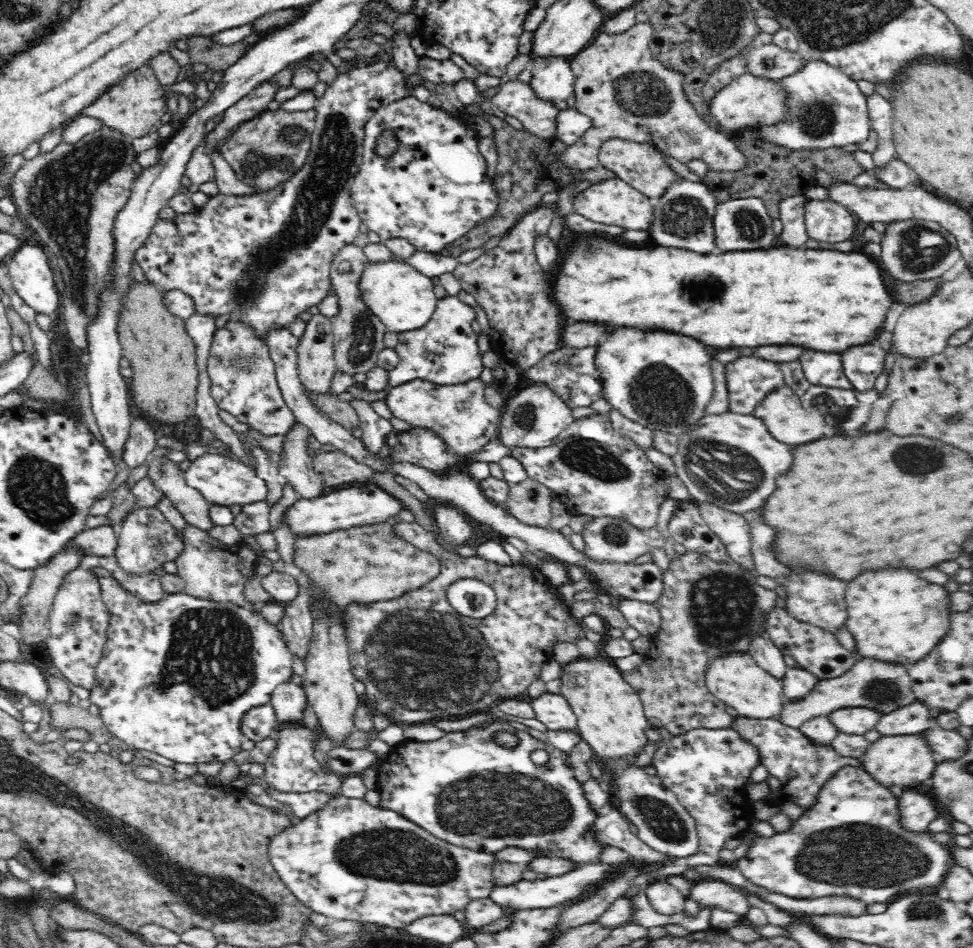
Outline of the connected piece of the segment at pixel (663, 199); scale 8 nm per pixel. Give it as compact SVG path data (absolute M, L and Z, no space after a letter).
M680 180L654 203L654 214L649 224L650 242L667 247L680 247L694 252L717 252L713 218L717 202L714 195L691 180Z

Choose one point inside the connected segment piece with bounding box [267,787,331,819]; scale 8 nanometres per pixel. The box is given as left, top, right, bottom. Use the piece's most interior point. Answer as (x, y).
(303, 805)

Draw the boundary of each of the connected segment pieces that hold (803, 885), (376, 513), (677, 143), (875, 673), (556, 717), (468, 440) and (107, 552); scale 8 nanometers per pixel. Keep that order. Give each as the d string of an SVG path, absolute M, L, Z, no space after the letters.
M842 765L818 791L814 804L805 810L798 820L794 820L789 829L777 832L774 836L760 837L754 839L751 847L748 848L746 856L737 860L737 867L742 871L744 876L750 881L766 888L772 892L782 893L792 898L820 898L830 895L848 895L858 897L868 904L876 904L876 902L892 903L894 900L902 896L910 896L910 894L922 894L924 890L934 890L944 883L946 874L953 865L953 853L950 844L944 845L934 840L934 831L926 827L923 831L912 831L908 827L902 825L902 815L900 815L901 804L898 798L890 792L890 787L884 785L866 769L855 767L854 765Z
M364 482L350 484L334 489L326 489L321 495L312 497L302 497L286 511L291 532L294 536L304 536L304 534L326 534L334 532L334 529L346 529L358 526L368 526L379 524L398 516L404 512L405 506L402 501L394 495L386 492L377 484Z
M636 22L630 28L628 28L628 30L624 32L624 34L604 34L603 32L599 32L590 41L590 44L588 44L586 48L582 49L581 52L578 52L578 54L570 58L569 62L575 77L575 90L573 93L575 95L575 109L578 112L582 112L583 114L590 116L592 118L593 124L592 128L590 128L590 130L587 130L584 133L584 136L582 136L582 138L578 140L578 142L575 142L573 145L568 146L566 150L564 150L564 153L559 157L560 162L562 162L564 166L570 165L570 169L574 169L574 171L577 171L578 169L580 169L580 171L583 171L584 169L600 164L599 150L602 144L606 142L606 140L622 139L628 141L646 141L646 143L653 144L654 146L658 147L658 149L660 149L660 151L662 151L663 153L672 156L673 159L678 160L685 165L693 159L700 159L707 164L708 170L714 169L733 171L734 169L743 167L745 158L743 158L741 152L739 152L739 150L735 147L735 144L730 139L728 139L726 135L720 134L713 128L710 128L708 125L706 125L706 123L702 121L700 115L696 113L694 106L689 101L689 98L685 93L685 89L683 88L683 85L685 84L684 76L681 73L667 69L661 61L658 61L657 58L652 55L652 52L649 48L649 40L652 36L653 28L650 23Z
M863 657L844 675L828 680L819 680L814 690L804 700L800 700L800 702L787 700L780 712L779 719L786 725L800 729L800 725L810 717L824 713L832 714L833 710L837 708L854 705L868 705L868 707L874 707L874 709L882 711L882 714L886 714L916 699L914 691L911 689L912 683L913 680L910 678L907 665Z
M546 692L537 698L530 699L535 718L550 730L576 731L577 716L568 700L560 694Z
M474 377L458 384L436 384L434 381L414 379L392 388L385 398L385 403L393 416L405 420L412 428L418 427L429 430L441 438L445 446L448 446L452 452L463 456L478 452L492 435L498 434L501 409L495 409L484 400L484 388L486 386L480 377Z
M104 524L100 528L82 532L76 535L72 542L80 546L85 555L112 556L118 549L118 538L111 524Z

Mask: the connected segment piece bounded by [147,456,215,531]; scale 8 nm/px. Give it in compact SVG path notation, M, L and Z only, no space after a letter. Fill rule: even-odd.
M151 456L147 462L148 475L154 485L168 495L186 523L196 529L210 531L215 526L210 517L211 504L198 489L188 485L179 465L164 456Z

